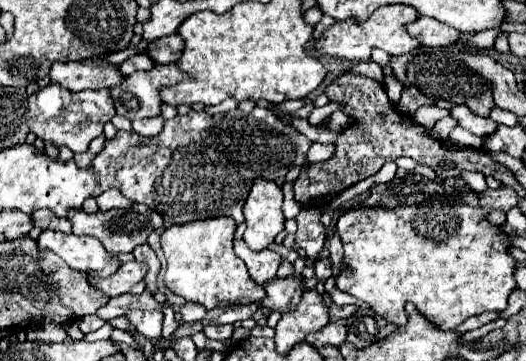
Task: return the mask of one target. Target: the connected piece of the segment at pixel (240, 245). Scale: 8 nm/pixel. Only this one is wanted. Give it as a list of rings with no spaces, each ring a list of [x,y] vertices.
[[[237,239],[235,241],[235,253],[237,257],[241,257],[249,269],[249,275],[253,277],[255,283],[263,285],[271,279],[277,277],[277,269],[281,265],[281,257],[275,253],[275,251],[259,251],[259,253],[253,253],[243,239]]]

